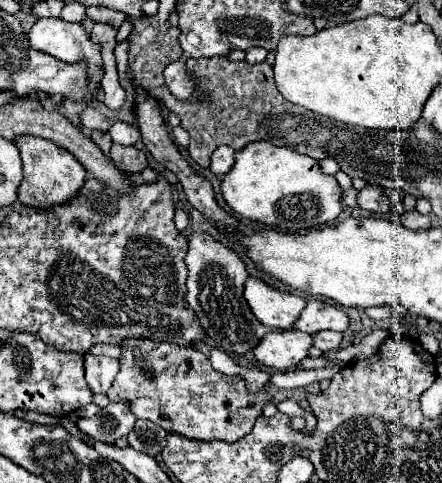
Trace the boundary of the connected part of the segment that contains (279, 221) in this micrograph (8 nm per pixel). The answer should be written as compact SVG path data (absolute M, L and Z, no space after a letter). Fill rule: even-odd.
M250 143L236 151L236 163L222 179L222 195L238 215L280 231L320 227L342 213L338 181L324 175L316 159L272 143Z

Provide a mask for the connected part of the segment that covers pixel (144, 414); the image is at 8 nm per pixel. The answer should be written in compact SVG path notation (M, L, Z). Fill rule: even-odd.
M128 337L120 343L120 349L120 371L108 389L108 399L126 401L138 419L148 419L188 439L238 441L250 433L262 415L262 407L272 403L270 393L250 393L242 377L228 377L216 371L208 355L192 345Z

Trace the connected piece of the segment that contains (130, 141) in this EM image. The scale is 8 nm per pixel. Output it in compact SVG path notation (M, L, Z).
M116 121L110 129L108 129L110 137L114 143L122 143L122 145L136 145L140 141L140 133L134 125L126 123L126 121Z

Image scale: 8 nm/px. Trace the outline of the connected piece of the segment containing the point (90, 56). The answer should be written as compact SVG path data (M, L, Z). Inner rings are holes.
M58 17L38 19L32 25L28 39L30 39L32 49L48 53L48 55L52 55L52 57L56 57L64 63L78 63L78 61L88 63L88 89L100 87L100 79L102 79L102 73L104 73L104 65L102 65L102 57L100 57L100 43L94 43L90 39L90 35L84 31L82 23L68 23L68 21L58 19Z

